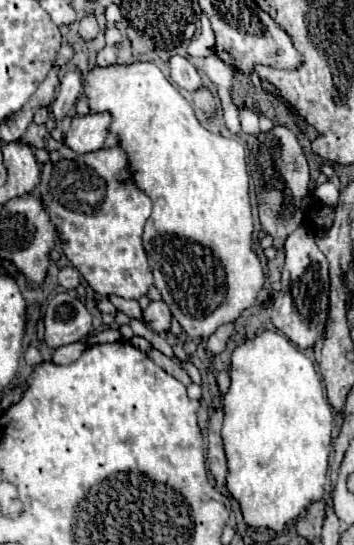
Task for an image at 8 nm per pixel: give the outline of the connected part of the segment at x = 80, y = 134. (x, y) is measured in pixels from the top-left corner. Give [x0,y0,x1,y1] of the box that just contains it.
[64,112,112,154]

